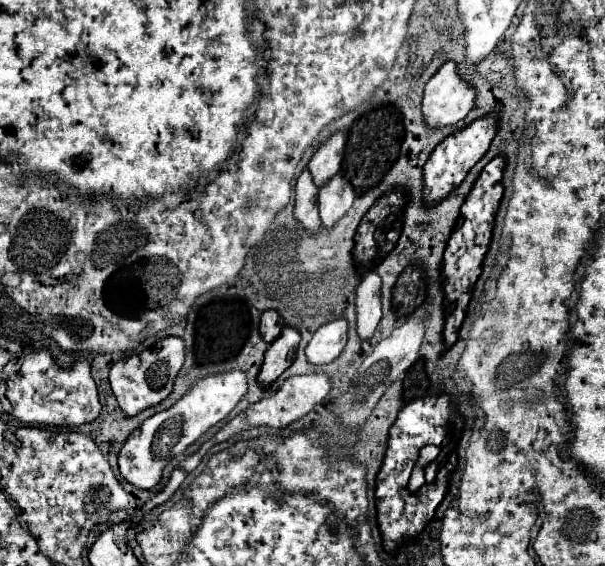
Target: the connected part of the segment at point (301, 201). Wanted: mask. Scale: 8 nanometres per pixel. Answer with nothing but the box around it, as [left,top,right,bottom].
[295,171,321,235]

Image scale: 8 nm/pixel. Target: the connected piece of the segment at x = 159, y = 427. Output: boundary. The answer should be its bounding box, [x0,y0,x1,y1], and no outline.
[119,371,247,489]

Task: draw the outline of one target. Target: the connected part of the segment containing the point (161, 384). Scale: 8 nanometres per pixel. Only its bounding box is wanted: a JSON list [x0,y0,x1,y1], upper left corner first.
[109,337,183,417]

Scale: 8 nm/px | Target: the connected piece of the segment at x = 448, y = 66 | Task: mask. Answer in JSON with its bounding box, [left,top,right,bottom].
[421,63,475,129]

